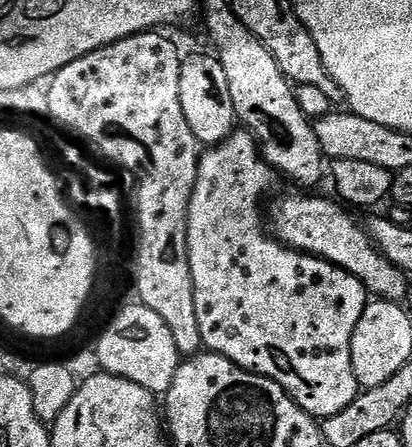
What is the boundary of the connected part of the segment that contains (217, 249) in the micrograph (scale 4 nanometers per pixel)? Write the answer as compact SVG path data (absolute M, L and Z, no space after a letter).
M235 129L217 146L201 151L186 221L196 321L200 323L202 345L209 353L232 360L241 370L276 380L313 418L331 418L348 408L360 393L352 368L352 332L356 332L368 301L366 286L331 262L283 246L268 233L264 203L271 197L274 178L275 170L263 160L258 143L245 129Z

